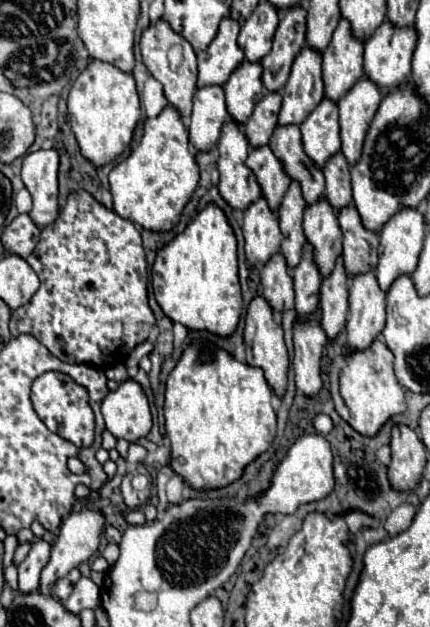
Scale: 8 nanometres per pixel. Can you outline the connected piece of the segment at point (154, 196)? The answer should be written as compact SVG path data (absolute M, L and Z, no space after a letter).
M167 106L157 118L145 122L141 144L109 174L115 212L151 232L169 232L191 200L199 182L199 166L189 152L187 128L179 112Z

